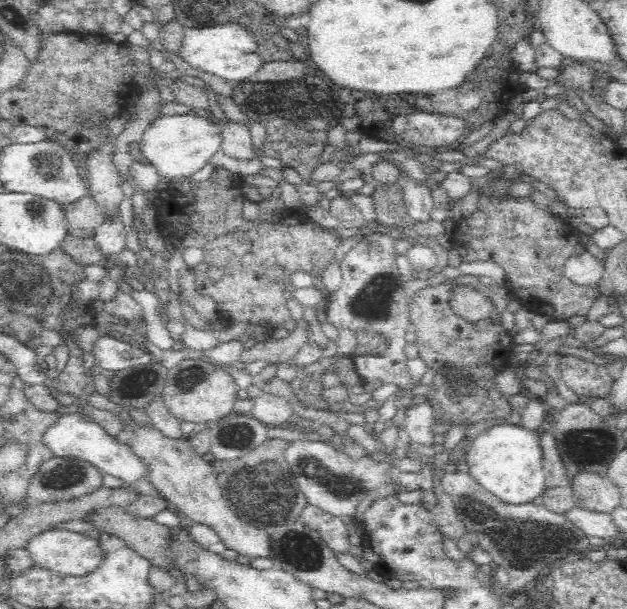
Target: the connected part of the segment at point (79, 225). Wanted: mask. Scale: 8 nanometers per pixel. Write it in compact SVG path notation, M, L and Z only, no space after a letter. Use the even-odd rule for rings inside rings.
M89 195L62 208L67 221L67 235L76 238L93 238L96 228L104 222L103 215Z

